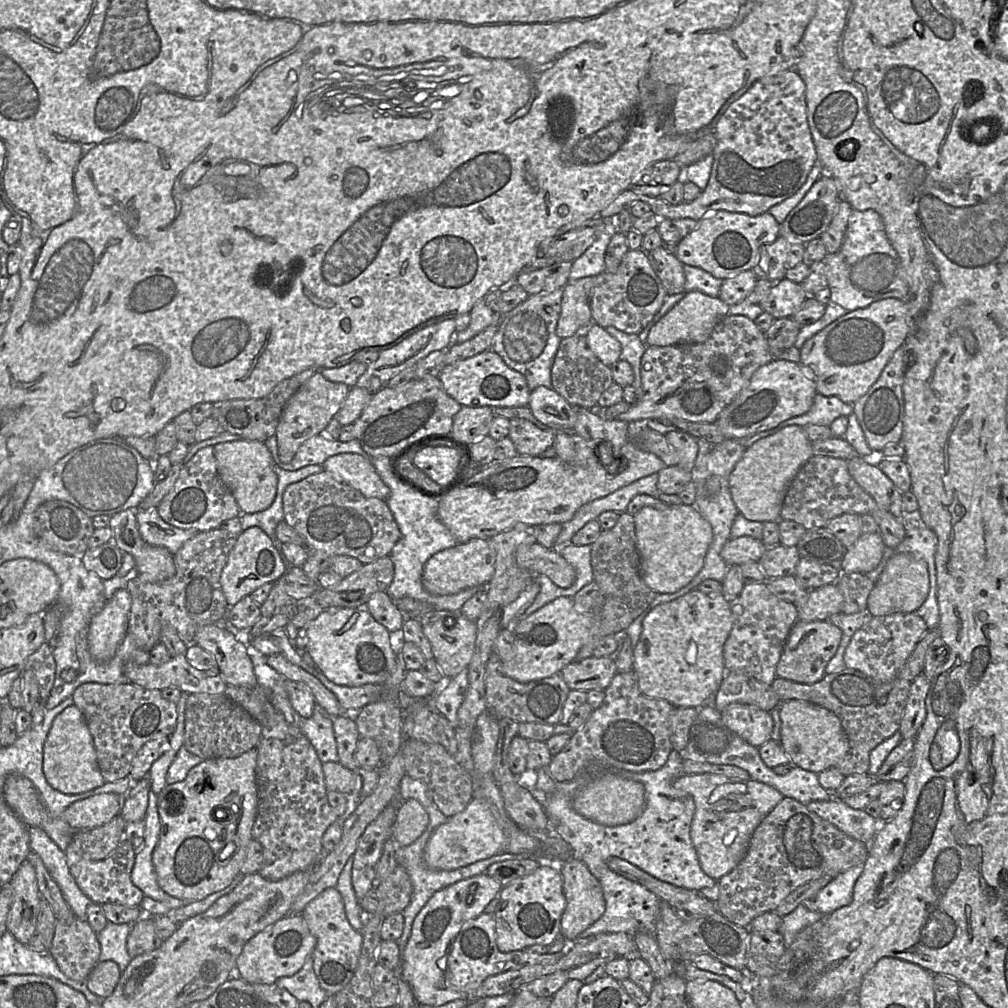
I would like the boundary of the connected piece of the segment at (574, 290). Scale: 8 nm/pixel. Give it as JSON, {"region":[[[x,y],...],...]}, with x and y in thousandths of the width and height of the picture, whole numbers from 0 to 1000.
{"region":[[[590,274],[565,279],[560,284],[557,312],[552,323],[552,331],[557,336],[563,335],[587,316],[585,291]]]}

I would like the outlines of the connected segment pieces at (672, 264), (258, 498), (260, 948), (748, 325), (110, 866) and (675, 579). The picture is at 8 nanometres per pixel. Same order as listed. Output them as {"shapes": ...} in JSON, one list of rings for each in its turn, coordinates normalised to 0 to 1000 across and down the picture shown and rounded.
{"shapes":[[[[660,244],[642,250],[646,264],[663,293],[679,290],[680,272],[679,263],[671,253],[664,251]]],[[[236,437],[217,439],[212,444],[216,469],[231,490],[240,509],[254,509],[269,502],[274,489],[276,473],[269,448],[262,438]]],[[[287,907],[282,911],[265,919],[263,922],[251,929],[242,938],[240,944],[234,952],[234,967],[248,976],[270,976],[283,968],[290,968],[296,964],[305,949],[310,948],[310,944],[314,937],[314,932],[307,924],[299,907]]],[[[722,312],[709,323],[704,334],[697,340],[643,343],[637,353],[635,364],[638,393],[629,401],[625,401],[623,408],[613,412],[611,416],[621,418],[623,421],[642,416],[677,416],[685,419],[708,420],[713,411],[742,383],[749,368],[766,357],[759,330],[749,319],[737,313]]],[[[74,826],[63,846],[70,868],[90,896],[120,897],[125,900],[139,899],[144,888],[130,874],[135,849],[135,839],[130,832],[124,829],[107,850],[99,854],[91,854],[83,847],[76,826]]],[[[662,501],[659,505],[641,502],[629,512],[631,544],[635,552],[635,568],[639,578],[654,589],[669,588],[681,581],[696,564],[707,536],[704,519],[688,501]]]]}

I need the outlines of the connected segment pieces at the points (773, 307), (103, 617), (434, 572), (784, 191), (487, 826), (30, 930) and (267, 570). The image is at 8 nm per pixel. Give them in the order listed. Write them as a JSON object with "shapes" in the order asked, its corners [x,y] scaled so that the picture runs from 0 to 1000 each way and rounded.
{"shapes":[[[[777,276],[767,282],[762,294],[753,303],[769,316],[786,314],[802,296],[795,282]]],[[[125,583],[117,584],[102,603],[94,609],[86,629],[89,649],[97,656],[110,655],[126,629],[130,590]]],[[[470,534],[432,549],[421,561],[419,580],[429,590],[452,589],[467,582],[481,582],[491,564],[491,547],[484,535]]],[[[787,67],[750,80],[733,98],[727,101],[709,125],[710,144],[706,152],[708,161],[704,178],[700,187],[688,199],[678,199],[673,203],[666,203],[654,195],[644,195],[622,188],[596,208],[592,215],[610,217],[610,214],[616,209],[624,207],[631,199],[642,201],[648,212],[654,217],[686,216],[694,219],[712,209],[738,211],[744,214],[761,210],[766,204],[787,194],[799,182],[803,171],[811,162],[810,147],[801,119],[799,91],[799,82]]],[[[471,790],[460,805],[432,822],[423,837],[421,854],[431,863],[451,863],[497,846],[502,846],[500,826],[484,798]]],[[[22,855],[10,878],[13,883],[13,894],[7,909],[7,923],[20,936],[27,938],[36,927],[41,890],[35,862],[30,855]]],[[[248,523],[240,527],[235,532],[218,571],[220,585],[227,602],[232,601],[242,591],[248,590],[263,578],[273,578],[285,564],[286,560],[279,546],[258,523]]]]}

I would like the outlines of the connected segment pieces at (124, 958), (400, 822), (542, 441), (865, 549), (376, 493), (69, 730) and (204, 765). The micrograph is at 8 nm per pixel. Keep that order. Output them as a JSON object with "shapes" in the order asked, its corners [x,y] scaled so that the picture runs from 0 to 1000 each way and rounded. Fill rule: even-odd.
{"shapes":[[[[109,914],[96,926],[100,944],[98,954],[113,953],[122,965],[131,952],[125,939],[127,928],[132,917],[114,917]]],[[[405,793],[395,799],[390,818],[390,832],[395,839],[405,839],[424,822],[426,809],[413,793]]],[[[507,416],[504,434],[515,451],[536,452],[548,443],[551,429],[539,427],[522,416]]],[[[873,528],[855,530],[835,554],[835,567],[862,568],[876,554],[879,541]]],[[[334,450],[324,454],[319,462],[333,476],[347,481],[365,494],[383,497],[387,491],[386,483],[375,471],[366,452]]],[[[69,699],[53,714],[43,739],[43,767],[49,779],[63,788],[79,788],[104,776],[97,758],[91,729],[80,705]]],[[[254,742],[233,752],[201,754],[187,766],[182,775],[166,778],[156,788],[160,822],[151,855],[157,878],[169,889],[185,896],[197,894],[222,882],[238,868],[251,832],[250,820],[255,807],[254,757]]]]}

